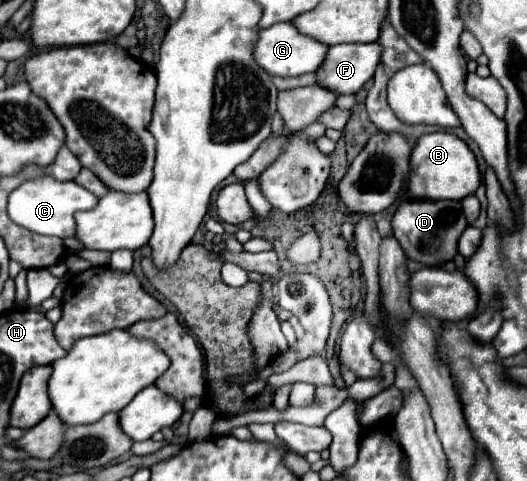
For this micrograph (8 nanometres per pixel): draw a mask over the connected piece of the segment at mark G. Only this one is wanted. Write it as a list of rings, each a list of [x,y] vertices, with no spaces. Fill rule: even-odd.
[[[279,22],[259,32],[259,40],[255,44],[255,60],[271,76],[301,76],[305,72],[315,72],[317,66],[321,66],[321,62],[325,60],[327,48],[329,46],[301,34],[293,26],[293,22]],[[299,66],[311,66],[311,68],[299,68]]]

